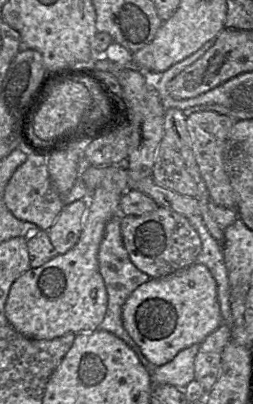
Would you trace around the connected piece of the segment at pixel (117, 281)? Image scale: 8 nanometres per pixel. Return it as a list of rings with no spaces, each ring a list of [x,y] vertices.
[[[118,215],[107,223],[105,234],[98,252],[99,271],[103,277],[108,296],[106,314],[99,326],[99,329],[108,331],[122,339],[133,350],[140,363],[146,369],[151,371],[154,366],[143,356],[139,347],[123,326],[122,309],[125,302],[140,285],[148,282],[151,278],[147,274],[140,271],[130,260],[121,234],[120,222],[122,216],[124,215]]]

